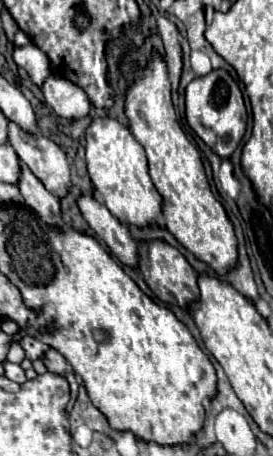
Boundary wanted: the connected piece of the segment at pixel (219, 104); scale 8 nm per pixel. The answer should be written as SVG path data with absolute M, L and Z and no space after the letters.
M212 70L206 76L194 78L186 88L186 120L220 158L228 158L238 148L248 124L248 112L238 82L226 70Z

